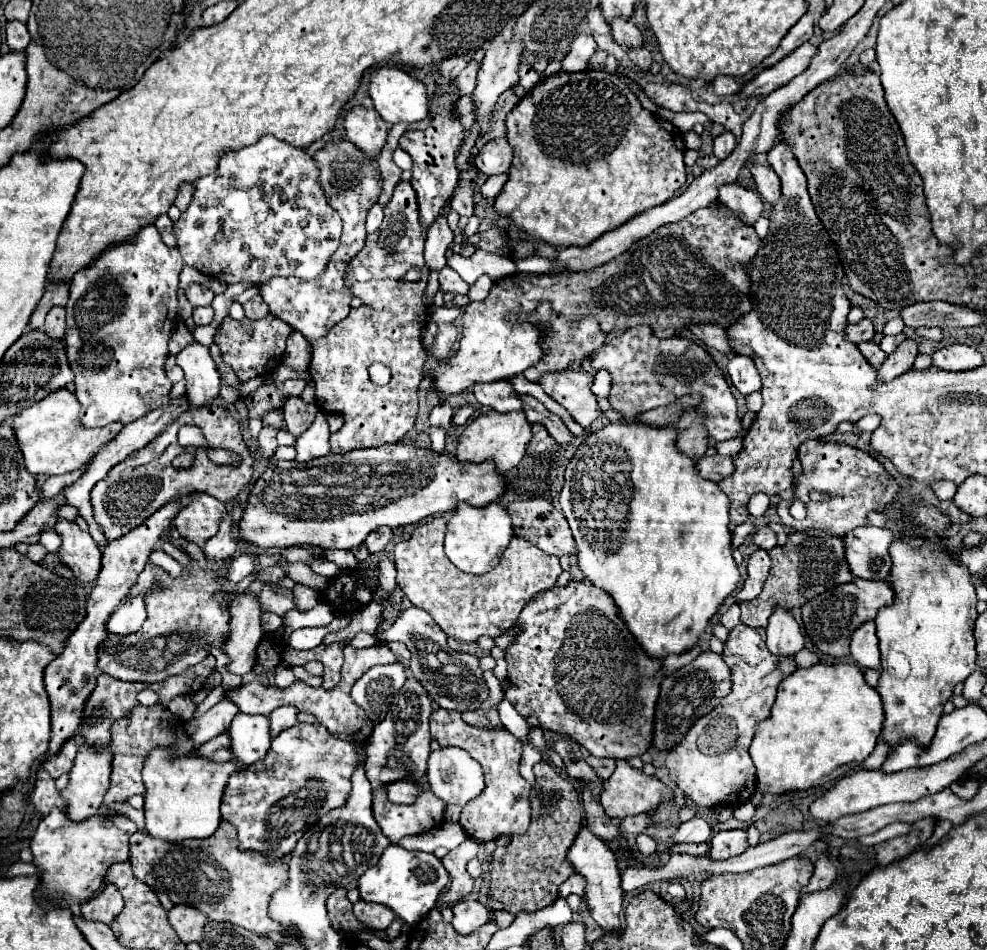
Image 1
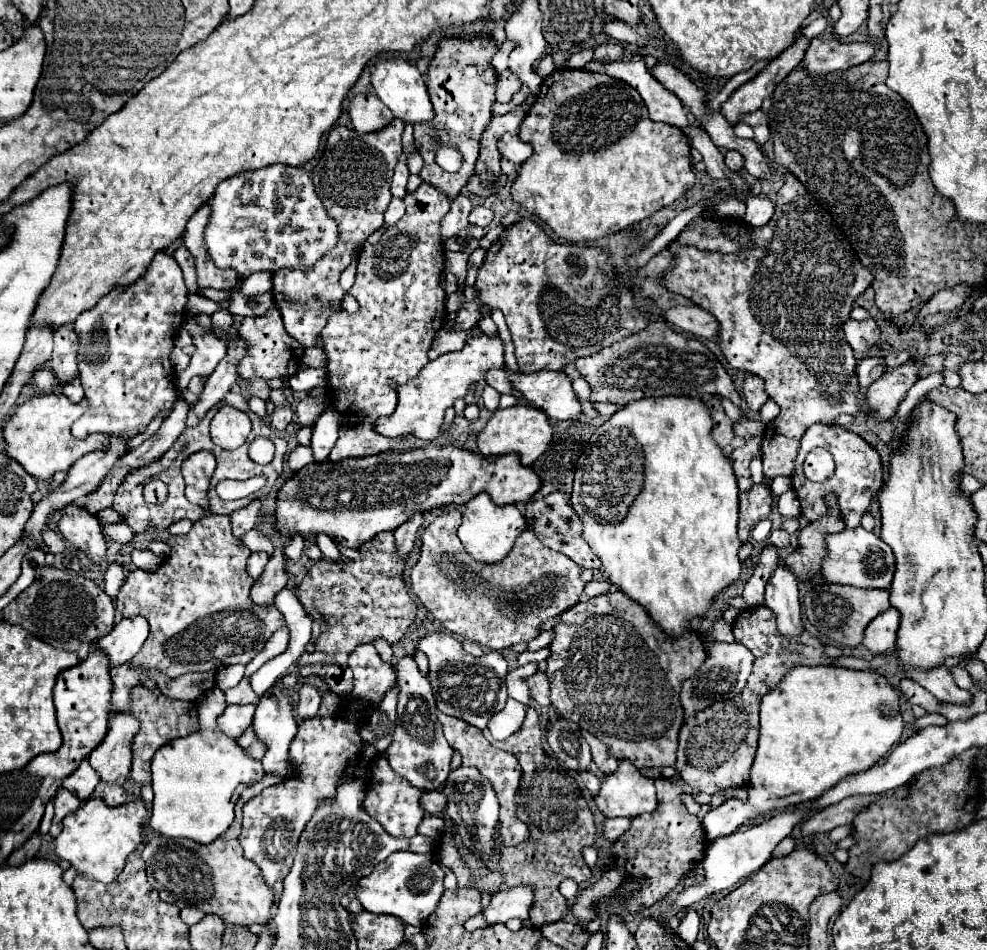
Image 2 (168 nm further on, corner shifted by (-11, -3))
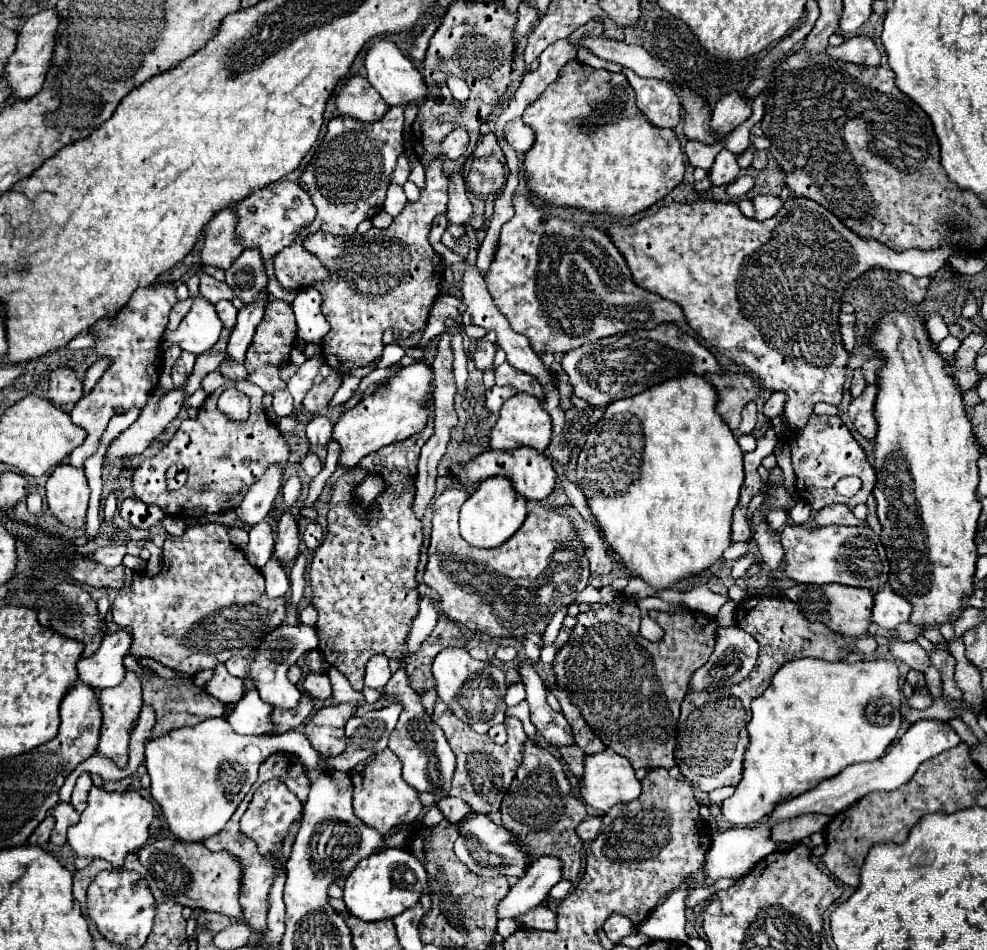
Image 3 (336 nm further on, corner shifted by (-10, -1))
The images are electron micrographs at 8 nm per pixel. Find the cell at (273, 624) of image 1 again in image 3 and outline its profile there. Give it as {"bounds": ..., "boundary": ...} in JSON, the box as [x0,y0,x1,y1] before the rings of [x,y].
{"bounds":[112,523,286,677],"boundary":[[[222,523],[188,525],[184,535],[168,537],[162,547],[162,571],[156,575],[134,573],[130,589],[118,595],[112,605],[112,619],[132,631],[130,655],[152,657],[188,677],[204,669],[214,669],[230,657],[250,657],[258,651],[264,637],[286,617],[284,599],[264,597],[264,577],[252,567],[244,553],[228,541],[228,527]]]}

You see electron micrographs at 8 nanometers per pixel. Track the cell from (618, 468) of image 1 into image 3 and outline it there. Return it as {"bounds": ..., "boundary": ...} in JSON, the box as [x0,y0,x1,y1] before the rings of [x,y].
{"bounds":[576,377,744,591],"boundary":[[[680,377],[680,381],[664,381],[664,385],[656,385],[656,389],[648,389],[630,399],[620,399],[612,403],[610,407],[606,407],[602,419],[588,433],[586,443],[578,455],[578,465],[576,465],[576,485],[582,489],[588,501],[588,509],[598,523],[598,531],[602,533],[602,541],[608,547],[608,553],[620,559],[622,569],[626,573],[630,573],[632,577],[640,577],[642,581],[652,585],[656,591],[670,589],[684,577],[700,575],[702,571],[710,569],[718,559],[722,559],[724,549],[732,545],[730,523],[732,523],[732,511],[740,499],[742,481],[744,481],[742,451],[734,439],[734,433],[720,421],[720,415],[716,413],[716,391],[712,389],[712,385],[708,385],[704,377]]]}

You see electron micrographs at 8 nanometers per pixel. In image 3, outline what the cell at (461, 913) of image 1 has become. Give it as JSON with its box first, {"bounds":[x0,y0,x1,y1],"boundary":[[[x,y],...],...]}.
{"bounds":[498,857,562,919],"boundary":[[[540,857],[532,863],[524,877],[508,891],[508,895],[498,903],[500,919],[516,919],[522,913],[538,907],[548,891],[562,879],[562,863],[556,857]]]}

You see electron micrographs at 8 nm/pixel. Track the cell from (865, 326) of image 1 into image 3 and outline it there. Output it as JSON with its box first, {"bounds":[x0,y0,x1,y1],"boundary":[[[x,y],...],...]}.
{"bounds":[840,315,856,351],"boundary":[[[840,315],[840,333],[842,333],[842,341],[846,351],[852,351],[856,345],[856,335],[854,335],[854,327],[856,327],[856,315]]]}

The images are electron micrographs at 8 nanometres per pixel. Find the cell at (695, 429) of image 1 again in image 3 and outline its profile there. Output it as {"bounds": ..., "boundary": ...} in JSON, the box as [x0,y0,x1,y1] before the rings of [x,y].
{"bounds":[708,371,758,431],"boundary":[[[724,371],[720,377],[708,377],[718,393],[716,411],[728,423],[732,431],[740,425],[740,409],[758,397],[758,383],[744,373],[728,373]]]}

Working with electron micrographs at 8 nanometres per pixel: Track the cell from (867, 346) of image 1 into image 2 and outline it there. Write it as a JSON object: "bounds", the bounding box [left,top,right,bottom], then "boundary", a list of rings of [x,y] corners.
{"bounds":[857,357,885,391],"boundary":[[[869,357],[857,363],[857,379],[859,379],[859,389],[865,391],[873,381],[877,381],[885,371],[883,359],[881,357]]]}

